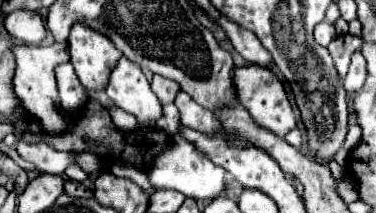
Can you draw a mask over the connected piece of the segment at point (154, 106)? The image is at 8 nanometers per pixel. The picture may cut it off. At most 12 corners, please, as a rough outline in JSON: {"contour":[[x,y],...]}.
{"contour":[[122,57],[106,95],[138,127],[162,115],[142,69]]}

